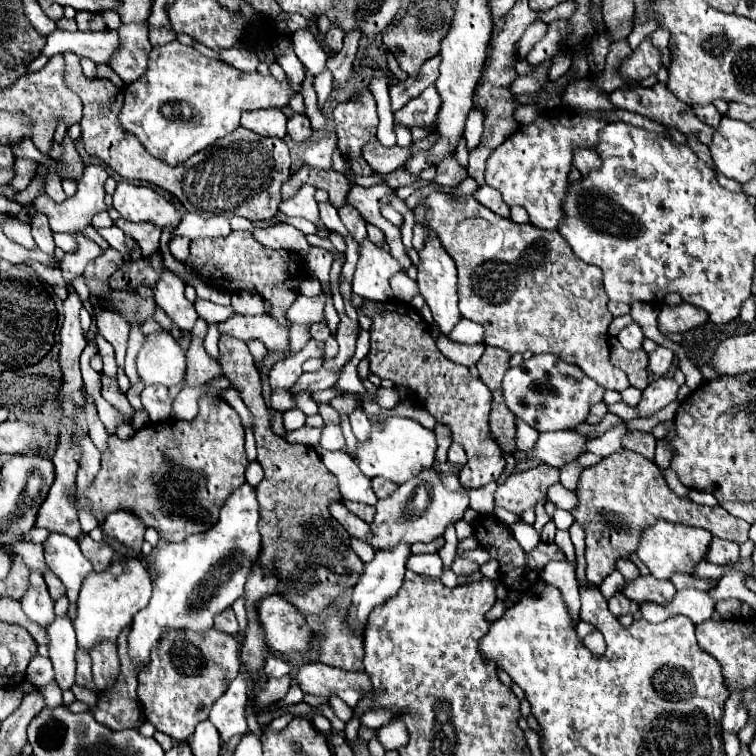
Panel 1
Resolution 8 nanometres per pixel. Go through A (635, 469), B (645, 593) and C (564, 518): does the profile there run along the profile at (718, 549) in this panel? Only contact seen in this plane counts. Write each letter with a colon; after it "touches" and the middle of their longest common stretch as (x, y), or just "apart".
A: touches (726, 539)
B: apart
C: apart

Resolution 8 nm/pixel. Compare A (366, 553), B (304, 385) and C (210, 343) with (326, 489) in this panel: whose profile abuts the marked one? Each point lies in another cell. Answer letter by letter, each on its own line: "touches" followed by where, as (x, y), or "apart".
A: touches (355, 551)
B: apart
C: touches (218, 347)

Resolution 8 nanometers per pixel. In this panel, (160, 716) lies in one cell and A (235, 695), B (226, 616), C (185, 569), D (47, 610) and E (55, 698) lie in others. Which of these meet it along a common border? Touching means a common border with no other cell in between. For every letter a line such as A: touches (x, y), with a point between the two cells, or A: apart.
A: touches (223, 694)
B: touches (237, 622)
C: touches (163, 634)
D: apart
E: apart

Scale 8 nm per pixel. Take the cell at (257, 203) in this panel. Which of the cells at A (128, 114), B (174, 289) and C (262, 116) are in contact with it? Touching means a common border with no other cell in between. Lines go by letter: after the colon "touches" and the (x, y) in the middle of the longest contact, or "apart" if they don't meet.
A: touches (153, 155)
B: apart
C: touches (260, 135)

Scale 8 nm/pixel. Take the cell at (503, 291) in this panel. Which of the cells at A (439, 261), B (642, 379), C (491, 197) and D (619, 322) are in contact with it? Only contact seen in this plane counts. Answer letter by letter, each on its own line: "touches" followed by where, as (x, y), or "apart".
A: touches (455, 267)
B: touches (615, 365)
C: touches (489, 209)
D: touches (608, 327)

